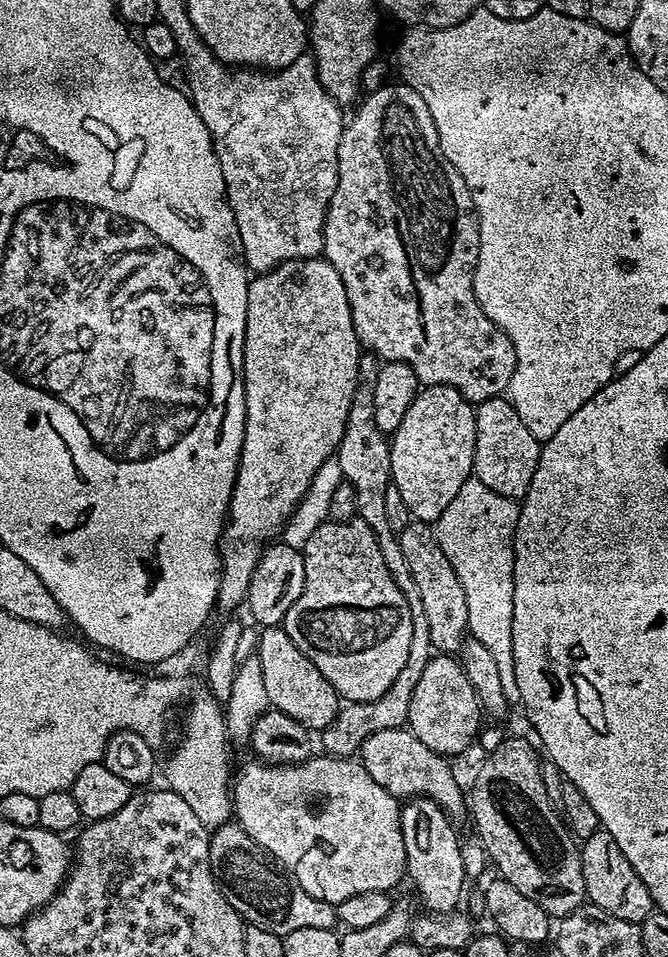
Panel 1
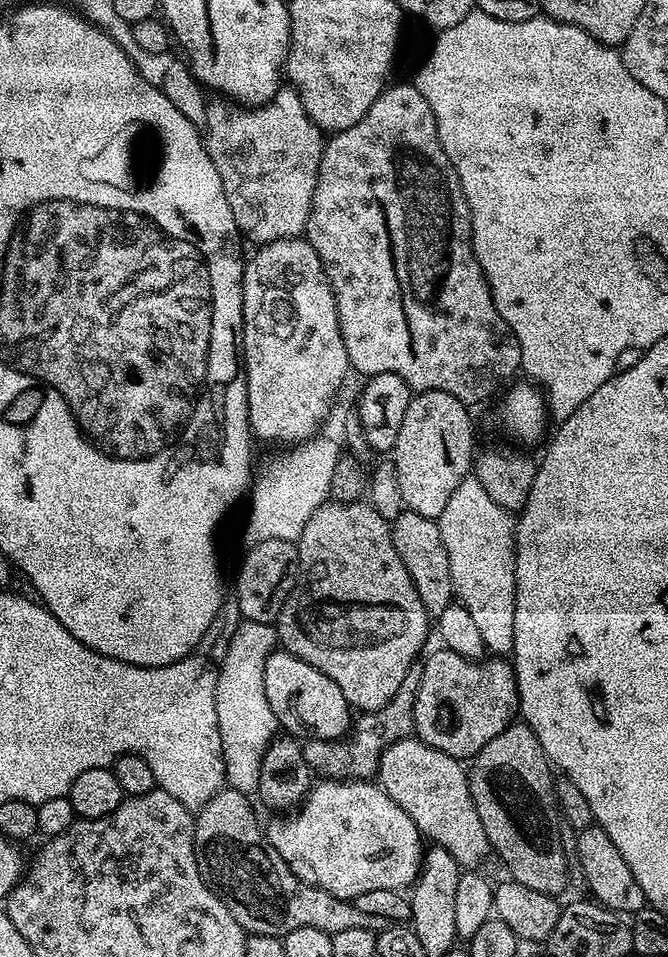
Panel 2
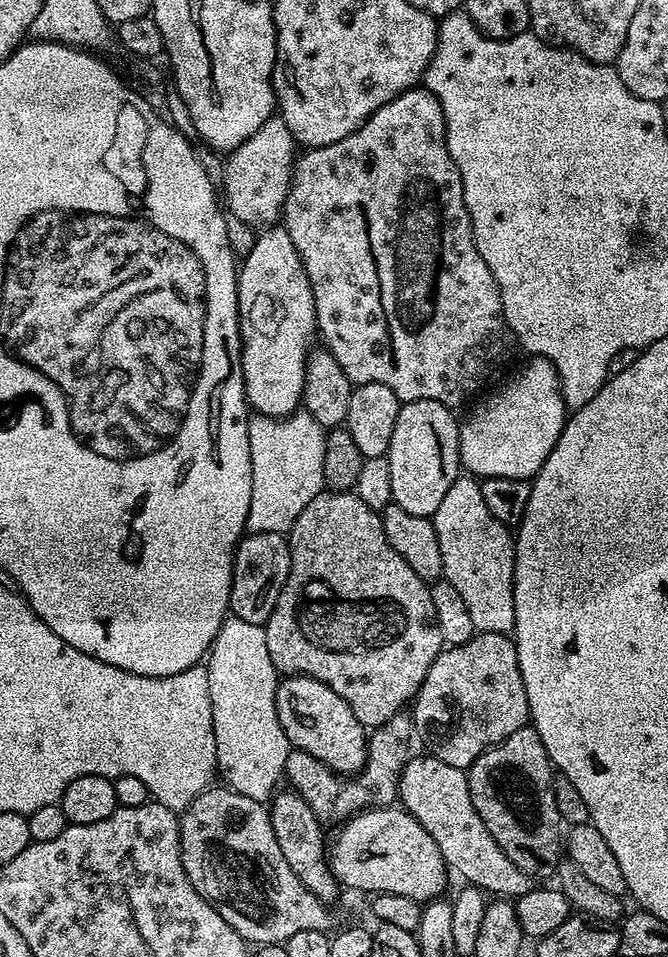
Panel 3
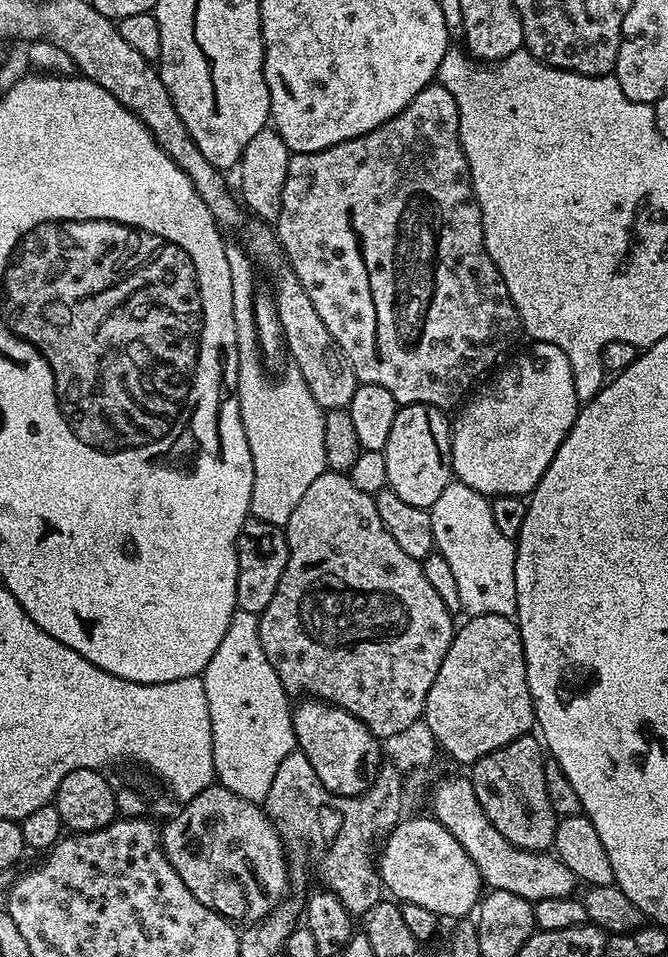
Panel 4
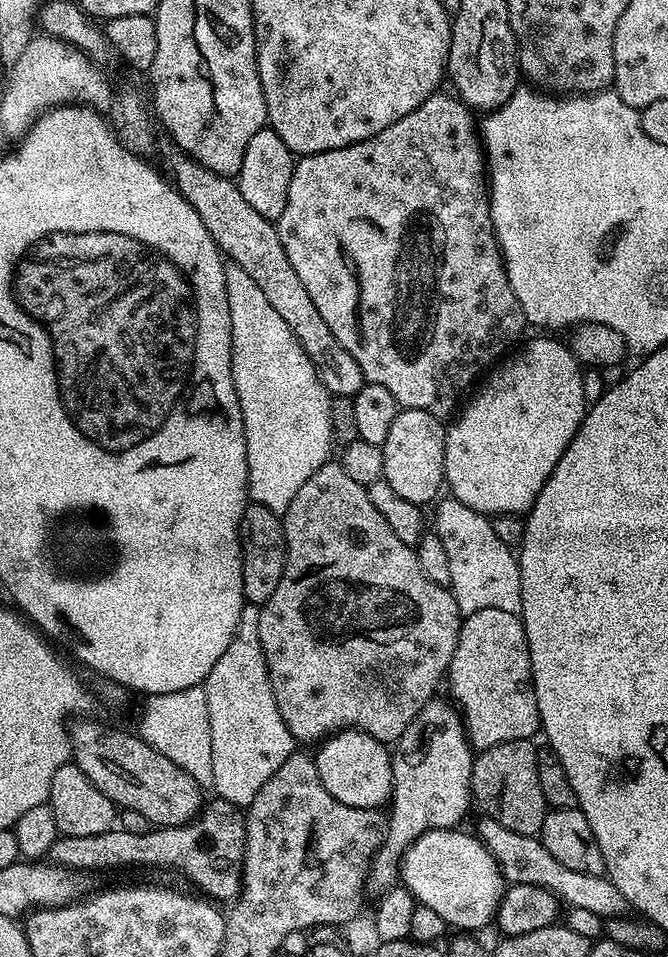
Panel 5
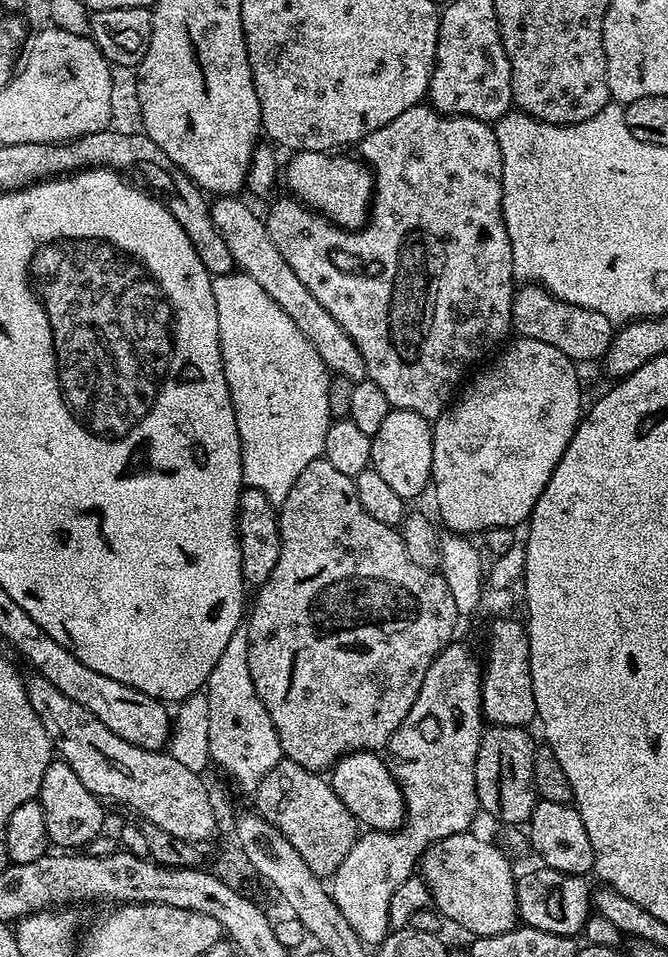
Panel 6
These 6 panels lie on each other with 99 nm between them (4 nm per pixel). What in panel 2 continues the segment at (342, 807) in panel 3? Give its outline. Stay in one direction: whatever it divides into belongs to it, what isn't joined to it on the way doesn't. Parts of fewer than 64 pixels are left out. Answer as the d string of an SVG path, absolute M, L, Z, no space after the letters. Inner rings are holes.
M417 662L406 670L402 686L392 701L373 712L360 712L352 721L352 727L343 740L309 740L303 741L302 747L306 766L317 777L325 780L367 780L371 781L380 771L380 759L384 751L394 742L409 739L413 735L414 698L422 682L423 663Z

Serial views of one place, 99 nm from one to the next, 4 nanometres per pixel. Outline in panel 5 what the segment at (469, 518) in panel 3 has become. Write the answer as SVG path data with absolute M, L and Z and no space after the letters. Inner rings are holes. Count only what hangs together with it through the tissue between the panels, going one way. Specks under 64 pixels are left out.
M444 499L435 505L434 531L446 549L450 562L450 591L458 602L461 617L478 610L506 610L519 614L522 610L522 586L517 553L499 541L491 519L484 513L470 510L470 506L457 500Z

